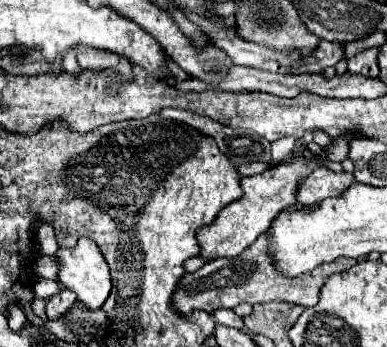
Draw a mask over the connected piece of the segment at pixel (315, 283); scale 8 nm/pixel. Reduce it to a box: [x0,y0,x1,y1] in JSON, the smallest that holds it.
[173,230,357,316]

